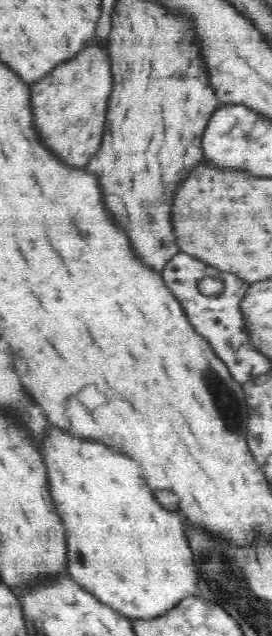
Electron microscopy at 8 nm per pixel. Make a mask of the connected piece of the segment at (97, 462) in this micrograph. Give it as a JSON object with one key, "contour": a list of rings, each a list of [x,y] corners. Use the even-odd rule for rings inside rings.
{"contour":[[[49,425],[47,433],[45,433],[45,441],[43,441],[43,449],[40,453],[43,456],[48,471],[48,484],[50,494],[55,505],[57,514],[62,520],[66,531],[66,554],[67,554],[67,573],[85,590],[93,592],[103,603],[109,603],[113,609],[121,612],[121,615],[127,619],[133,618],[154,618],[164,614],[170,610],[173,603],[177,603],[183,599],[183,595],[193,595],[197,591],[197,579],[193,579],[193,559],[189,559],[189,543],[185,539],[185,531],[183,531],[183,523],[181,517],[177,513],[171,513],[167,509],[163,509],[161,503],[157,502],[157,498],[153,497],[151,487],[147,485],[147,481],[141,477],[141,467],[139,463],[135,463],[133,459],[129,459],[127,455],[115,453],[111,451],[107,445],[91,441],[91,439],[77,439],[73,435],[67,435],[63,429]]]}

